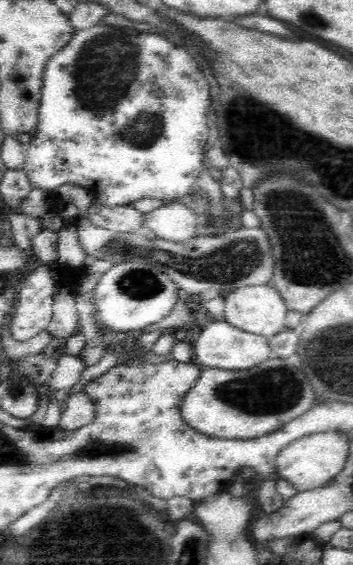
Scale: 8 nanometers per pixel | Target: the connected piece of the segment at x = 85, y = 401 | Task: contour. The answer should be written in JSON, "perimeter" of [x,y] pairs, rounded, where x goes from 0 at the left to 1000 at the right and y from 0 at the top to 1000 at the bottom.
{"perimeter":[[[221,694],[176,713],[176,733],[164,747],[164,756],[184,763],[224,759],[263,745],[269,738],[269,719],[255,703],[241,694]]]}

